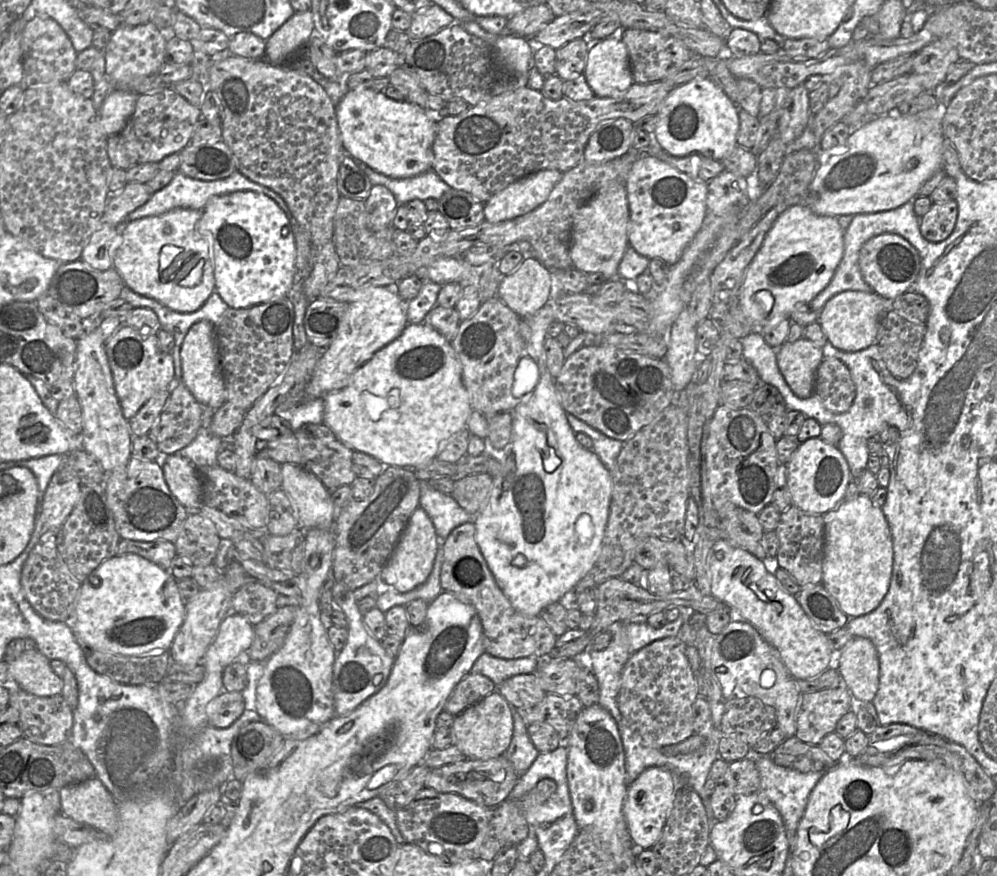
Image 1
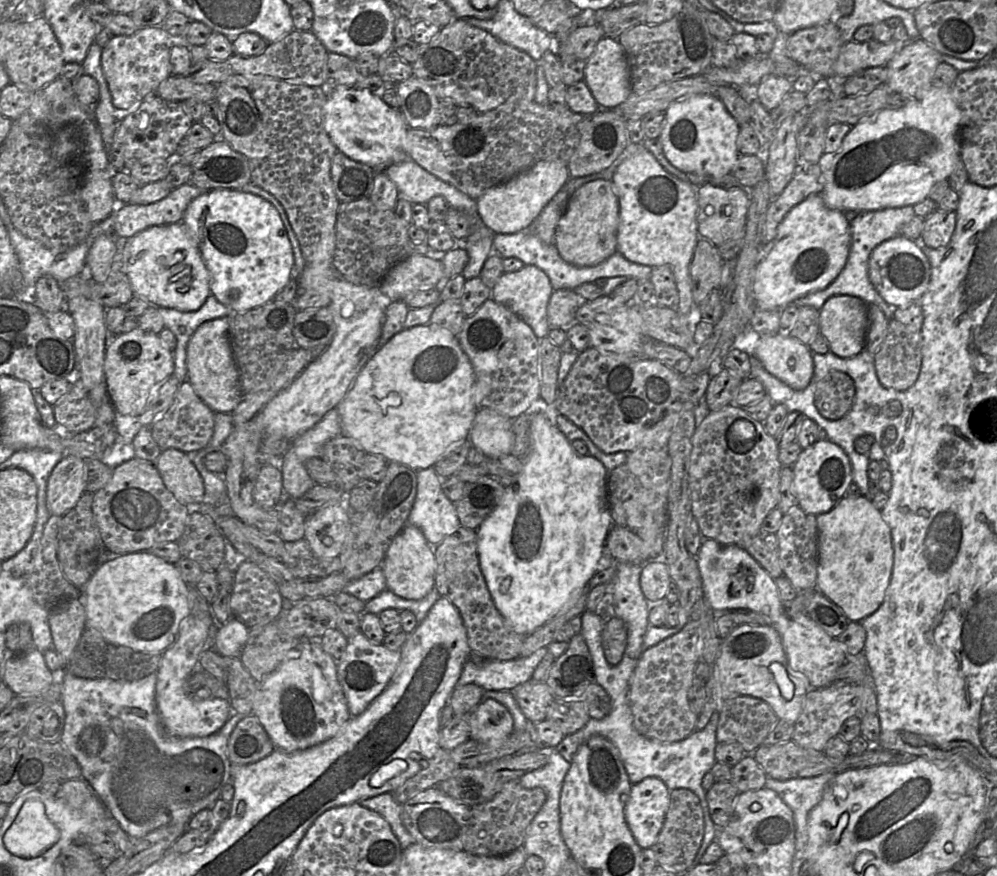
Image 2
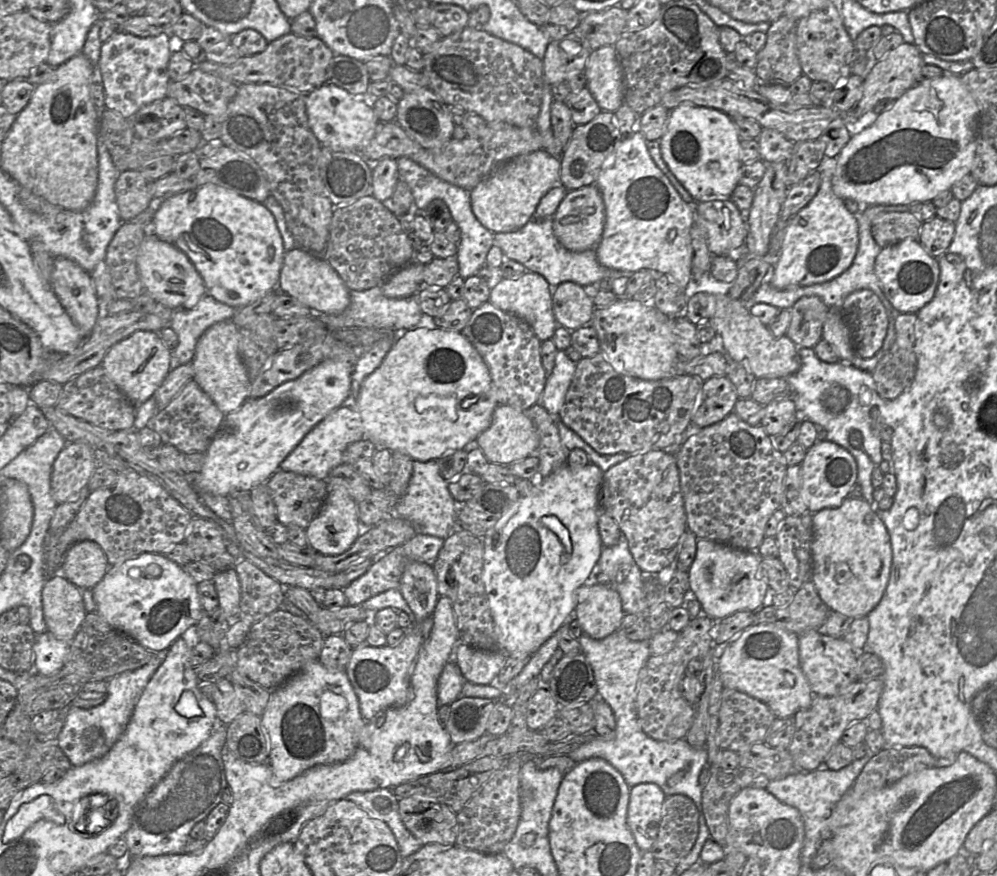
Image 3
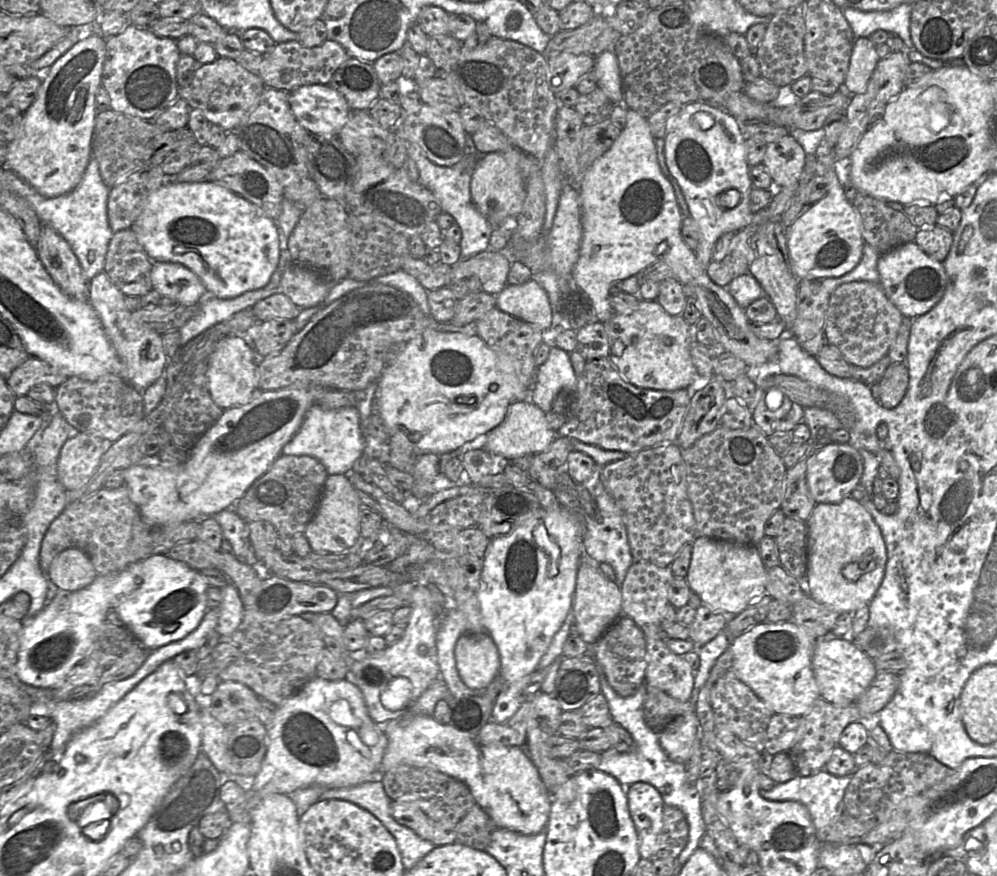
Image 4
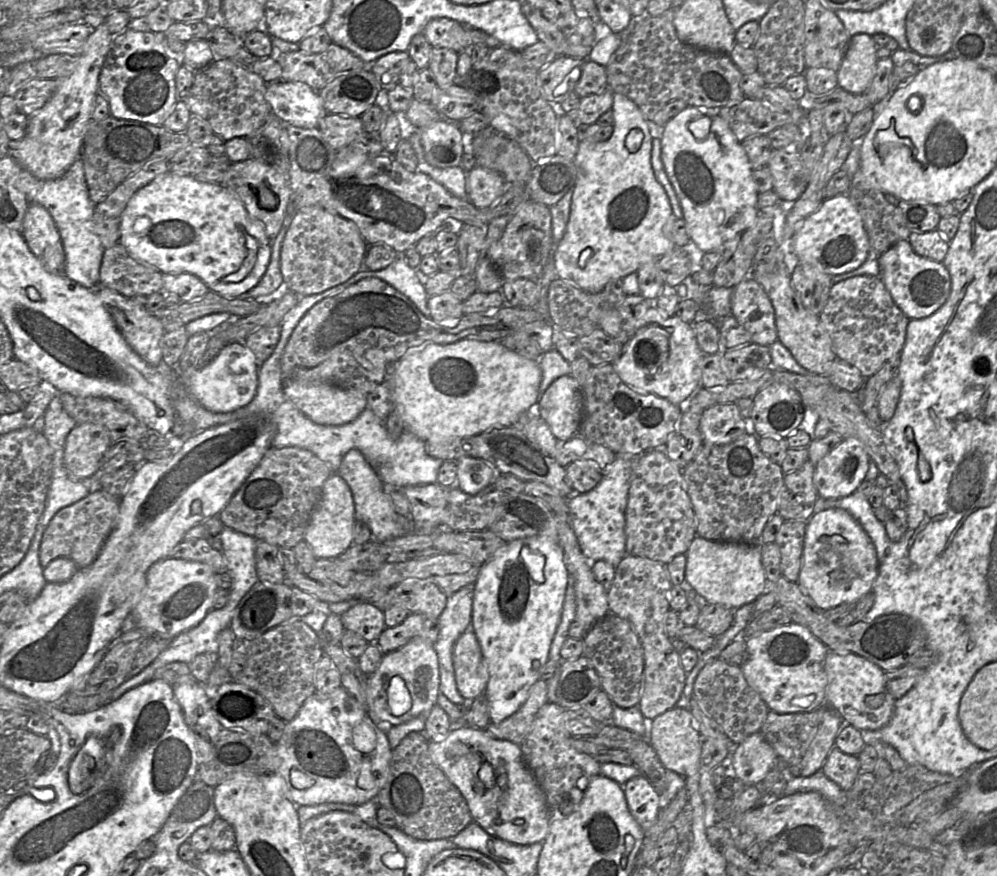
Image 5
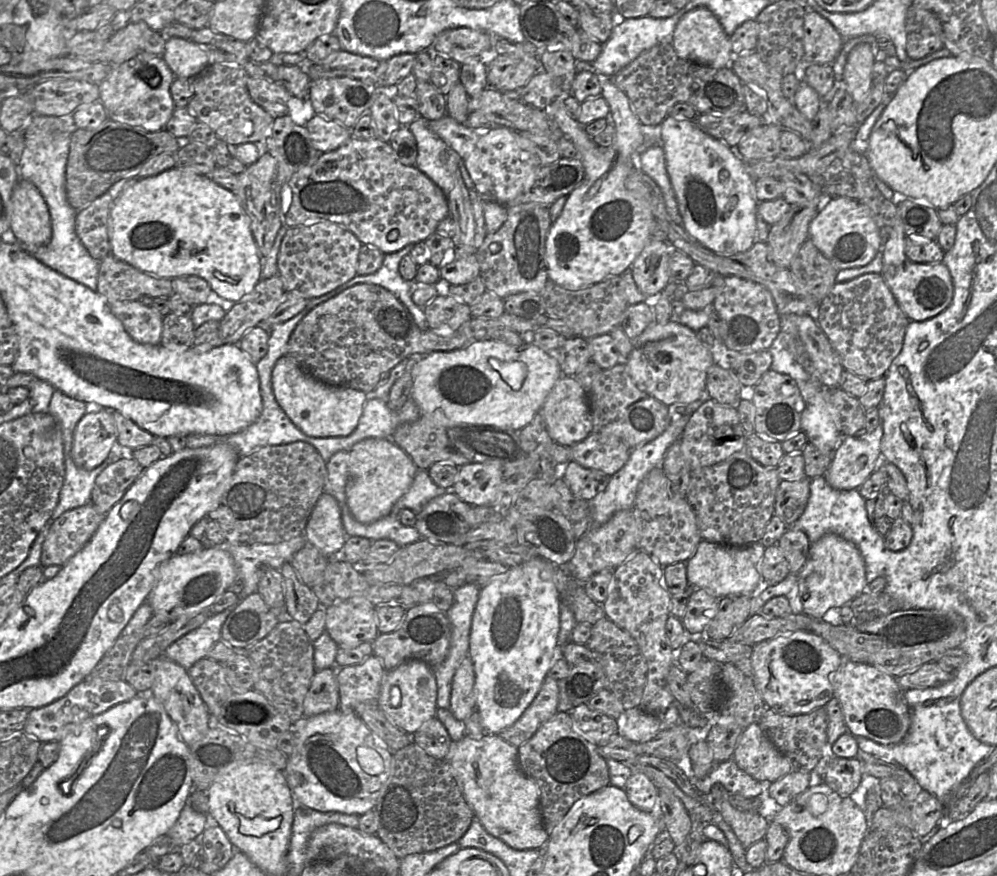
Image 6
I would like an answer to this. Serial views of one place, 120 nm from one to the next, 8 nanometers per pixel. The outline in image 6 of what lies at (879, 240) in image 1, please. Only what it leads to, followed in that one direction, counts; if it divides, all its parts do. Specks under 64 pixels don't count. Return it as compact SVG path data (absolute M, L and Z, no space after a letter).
M897 209L895 224L883 242L882 276L899 307L910 321L924 321L946 310L954 296L954 285L948 267L943 263L916 263L905 255L906 235Z

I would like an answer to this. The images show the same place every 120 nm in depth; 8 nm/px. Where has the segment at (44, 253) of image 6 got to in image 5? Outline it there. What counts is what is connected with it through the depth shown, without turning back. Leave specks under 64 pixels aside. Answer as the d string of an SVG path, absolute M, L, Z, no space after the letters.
M77 159L64 175L51 180L39 179L22 168L17 187L25 193L30 203L45 207L54 219L65 252L63 274L86 288L97 286L105 248L94 231L93 214L96 204L89 197L82 161Z

